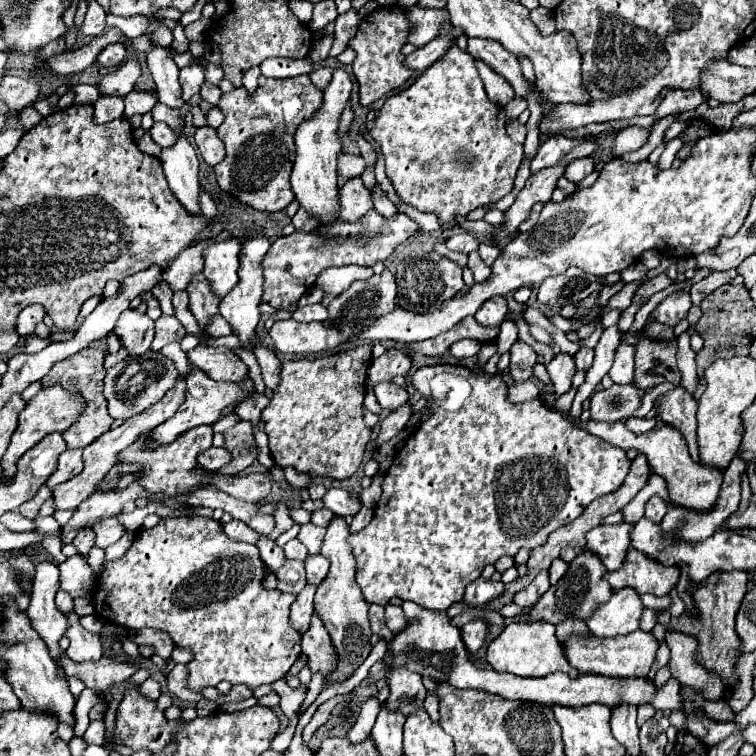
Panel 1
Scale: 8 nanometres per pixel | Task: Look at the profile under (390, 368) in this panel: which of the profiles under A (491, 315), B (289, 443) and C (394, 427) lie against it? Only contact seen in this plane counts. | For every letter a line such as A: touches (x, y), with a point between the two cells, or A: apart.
A: apart
B: touches (367, 372)
C: apart

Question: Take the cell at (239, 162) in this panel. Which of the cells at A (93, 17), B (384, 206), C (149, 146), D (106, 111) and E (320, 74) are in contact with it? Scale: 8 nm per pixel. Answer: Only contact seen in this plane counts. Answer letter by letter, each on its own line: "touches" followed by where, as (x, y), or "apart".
A: apart
B: apart
C: apart
D: apart
E: touches (314, 84)

